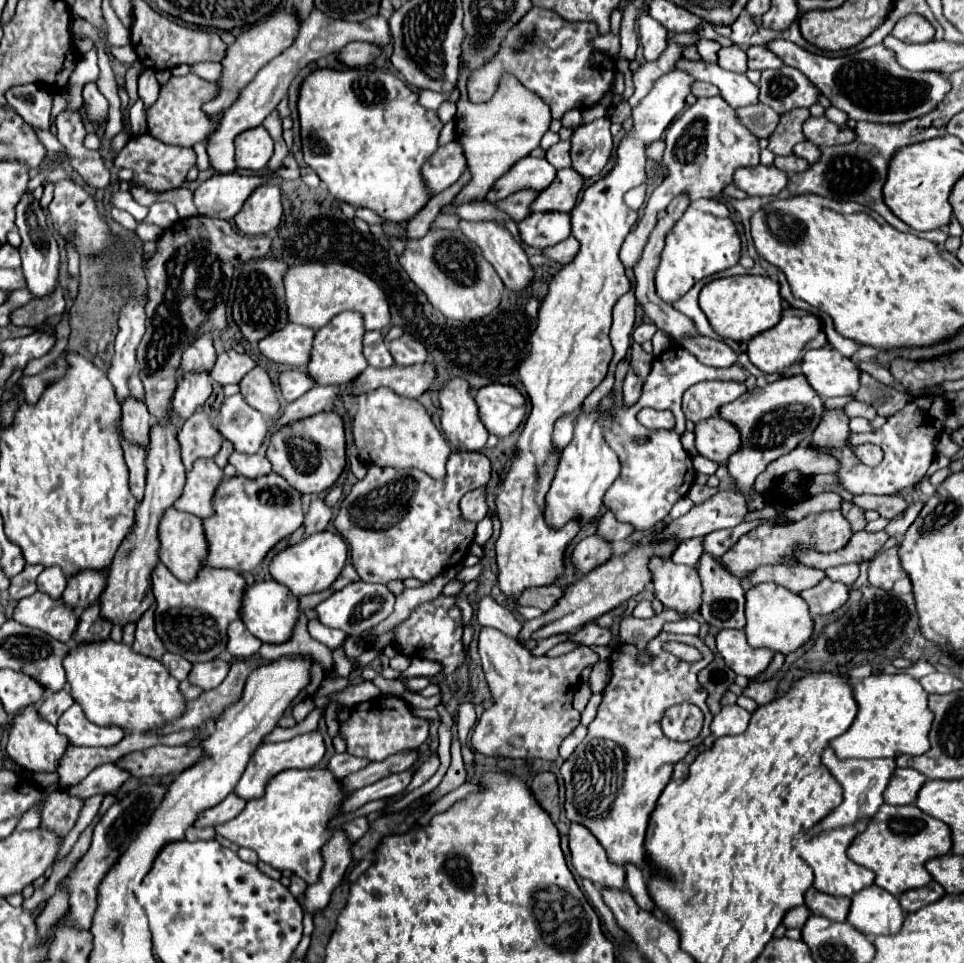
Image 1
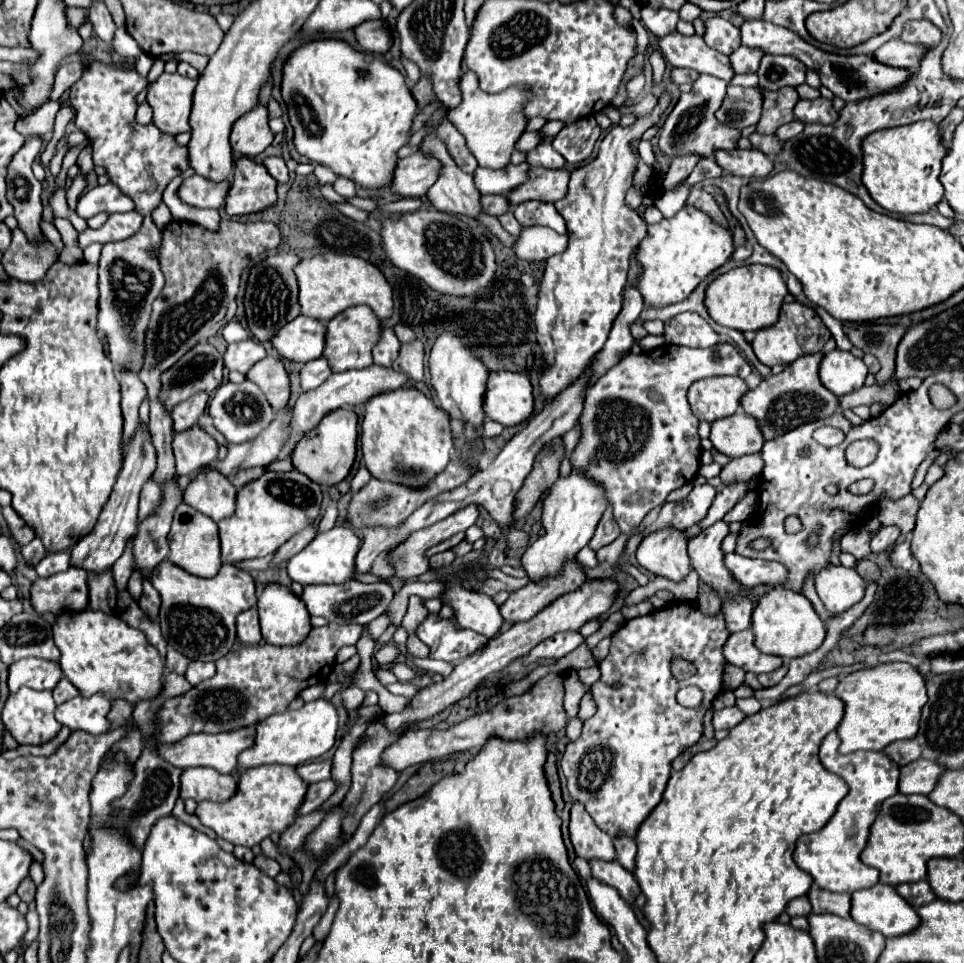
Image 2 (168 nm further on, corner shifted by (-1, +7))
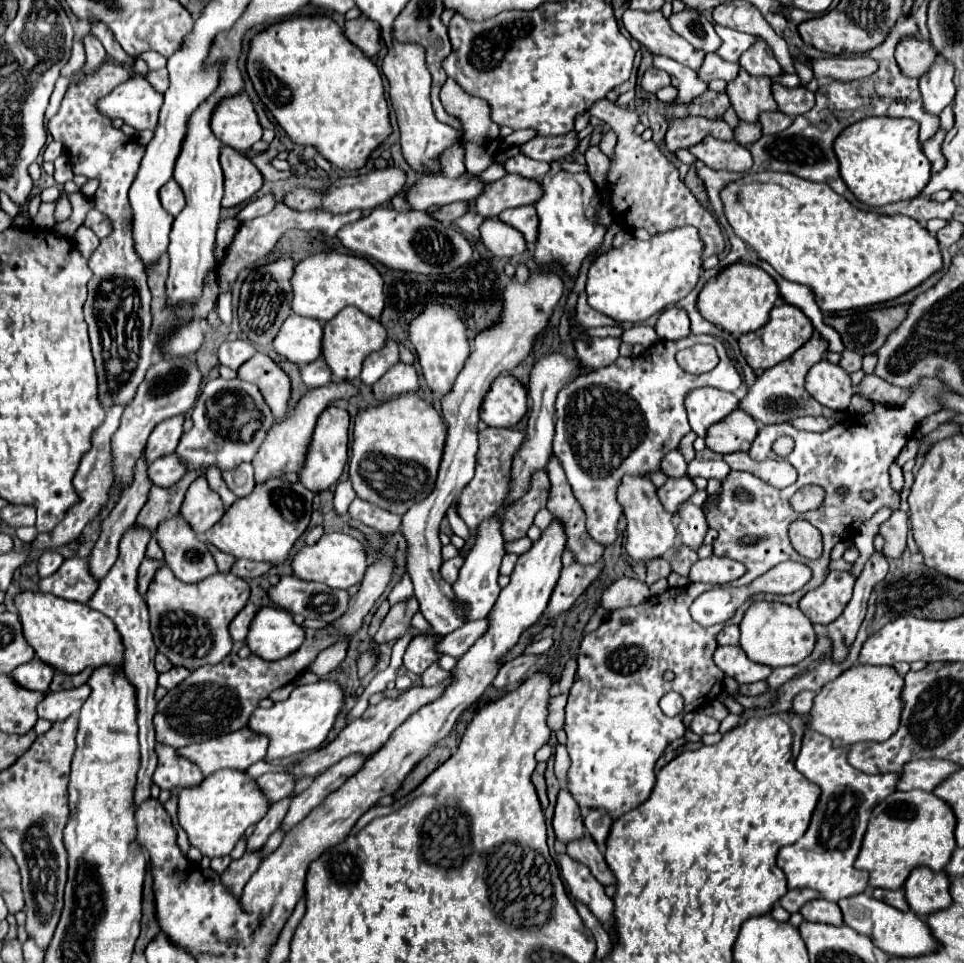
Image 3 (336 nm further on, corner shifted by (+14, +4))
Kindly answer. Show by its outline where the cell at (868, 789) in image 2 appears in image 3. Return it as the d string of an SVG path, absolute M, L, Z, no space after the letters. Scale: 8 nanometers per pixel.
M807 729L803 737L801 753L795 761L797 771L801 771L809 781L821 787L821 797L817 809L813 811L811 825L807 833L793 845L785 845L779 849L777 867L783 869L787 877L789 889L809 887L823 895L827 901L839 901L867 889L867 871L859 871L853 867L853 861L859 853L861 839L871 815L871 809L877 801L883 801L887 795L895 791L895 783L899 773L885 775L867 775L857 771L847 761L847 749L835 749L829 737Z

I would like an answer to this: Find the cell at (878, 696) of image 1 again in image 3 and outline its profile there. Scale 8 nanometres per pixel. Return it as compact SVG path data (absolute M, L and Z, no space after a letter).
M853 665L817 693L809 727L829 737L833 747L851 747L859 741L887 741L899 729L903 685L903 679L889 665Z

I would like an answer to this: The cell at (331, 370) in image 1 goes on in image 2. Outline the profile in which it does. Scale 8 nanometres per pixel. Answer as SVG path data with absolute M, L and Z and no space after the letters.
M350 306L336 318L332 318L326 324L326 348L324 356L328 358L334 372L346 372L346 370L360 370L368 368L372 364L372 348L380 340L382 324L376 318L376 314L368 306Z

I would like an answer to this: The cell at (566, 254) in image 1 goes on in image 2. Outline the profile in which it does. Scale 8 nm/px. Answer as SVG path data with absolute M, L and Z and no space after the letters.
M526 226L514 242L514 254L526 262L542 262L566 250L566 236L560 236L544 226Z

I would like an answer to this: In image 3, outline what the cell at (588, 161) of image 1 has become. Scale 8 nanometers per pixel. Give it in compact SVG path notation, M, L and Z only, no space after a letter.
M569 131L567 135L557 135L557 137L533 137L525 145L521 145L521 153L539 159L539 161L559 161L567 155L571 155L579 145L577 131Z

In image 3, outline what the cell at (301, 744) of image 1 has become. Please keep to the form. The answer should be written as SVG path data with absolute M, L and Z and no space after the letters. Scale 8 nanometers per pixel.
M317 681L313 685L297 687L289 699L275 703L271 709L257 709L249 719L249 729L269 739L265 761L285 759L311 749L317 749L325 739L343 705L343 691L335 681Z

